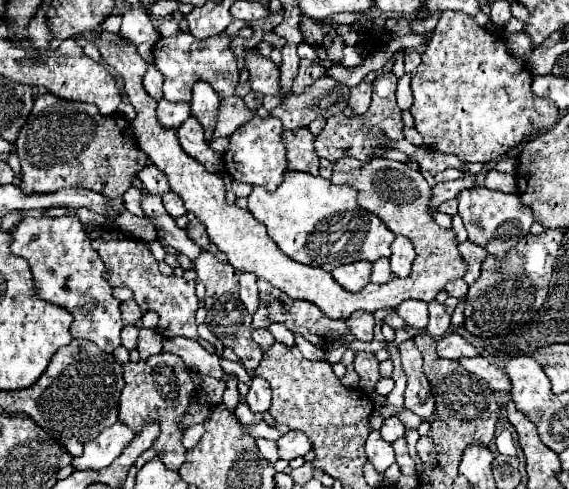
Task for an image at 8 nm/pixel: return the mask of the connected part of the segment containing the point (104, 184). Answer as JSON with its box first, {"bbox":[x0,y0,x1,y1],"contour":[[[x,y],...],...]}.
{"bbox":[16,92,148,198],"contour":[[[48,92],[48,94],[42,94],[42,96],[38,96],[38,98],[34,100],[34,108],[32,108],[32,112],[30,112],[30,116],[28,116],[26,126],[24,126],[22,132],[18,134],[16,146],[18,146],[18,158],[20,158],[20,162],[22,162],[22,182],[20,182],[20,188],[22,188],[24,192],[28,192],[28,194],[30,194],[30,192],[56,192],[56,190],[60,190],[60,188],[88,188],[88,190],[94,190],[94,192],[104,194],[106,198],[120,198],[120,196],[132,186],[136,174],[148,164],[148,156],[146,156],[146,154],[138,148],[138,144],[136,144],[136,138],[134,138],[134,132],[132,132],[132,124],[130,124],[122,114],[108,114],[108,116],[104,116],[94,104],[62,100],[62,98],[58,98],[58,96],[50,94],[50,92]]]}

